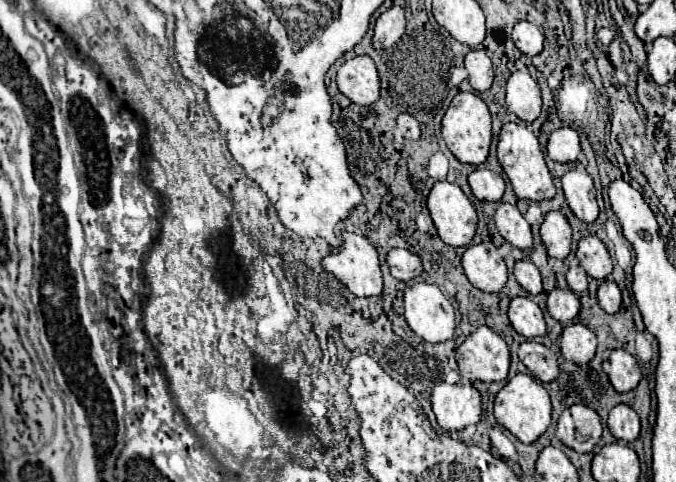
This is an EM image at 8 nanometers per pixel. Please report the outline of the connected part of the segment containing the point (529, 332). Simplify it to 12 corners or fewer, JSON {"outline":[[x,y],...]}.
{"outline":[[512,298],[508,318],[526,338],[546,334],[544,314],[530,298]]}

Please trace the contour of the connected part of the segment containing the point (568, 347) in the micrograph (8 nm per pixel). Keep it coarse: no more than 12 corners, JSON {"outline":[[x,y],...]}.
{"outline":[[580,322],[560,336],[560,352],[574,364],[596,354],[596,334]]}

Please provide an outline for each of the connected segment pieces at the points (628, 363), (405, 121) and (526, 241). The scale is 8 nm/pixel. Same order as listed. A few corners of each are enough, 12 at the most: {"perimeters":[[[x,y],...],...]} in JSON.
{"perimeters":[[[622,348],[610,352],[602,370],[620,394],[642,378],[636,358]],[[410,114],[398,116],[398,130],[406,140],[420,138],[418,120]],[[500,204],[496,230],[514,248],[530,248],[532,232],[520,210]]]}

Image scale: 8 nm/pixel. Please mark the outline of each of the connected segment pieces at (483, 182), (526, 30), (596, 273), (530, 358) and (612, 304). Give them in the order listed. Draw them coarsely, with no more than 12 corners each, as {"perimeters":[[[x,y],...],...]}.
{"perimeters":[[[478,168],[468,176],[472,194],[482,202],[498,202],[504,180]],[[516,22],[512,40],[526,56],[542,52],[544,34],[532,22]],[[598,236],[578,242],[576,258],[590,278],[612,272],[610,254]],[[522,342],[518,358],[540,382],[558,376],[556,354]],[[610,280],[598,288],[598,304],[616,314],[622,304],[620,288]]]}

